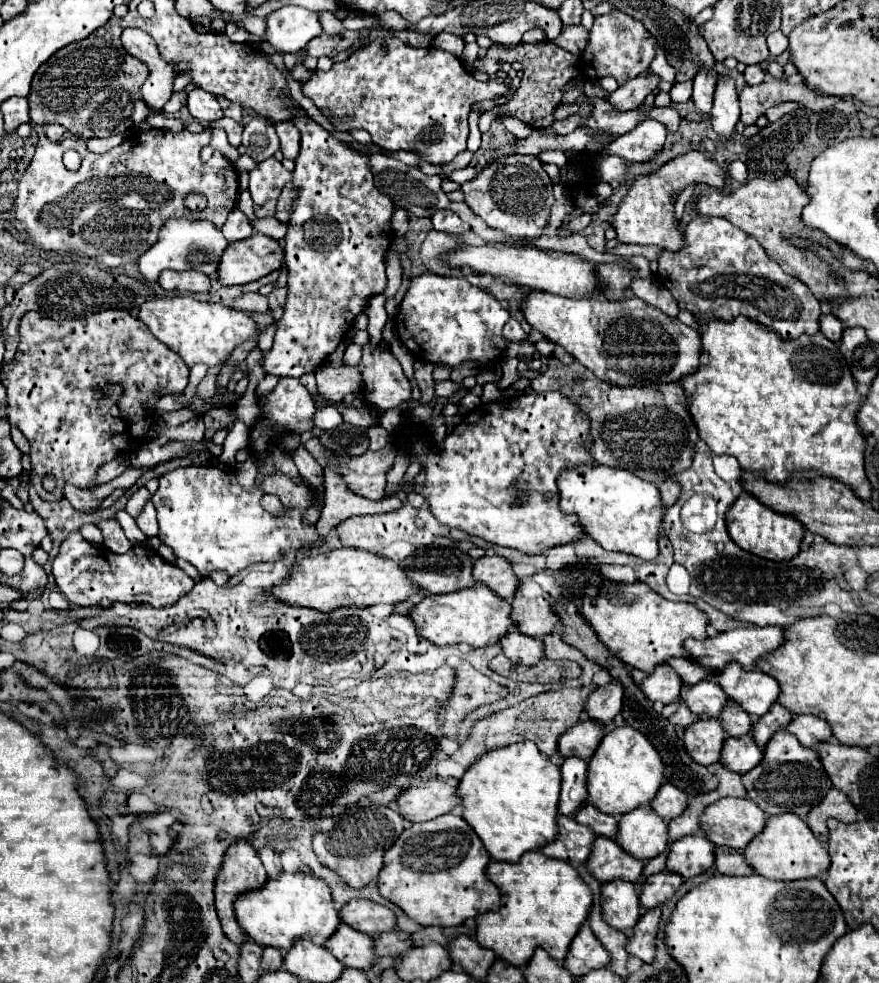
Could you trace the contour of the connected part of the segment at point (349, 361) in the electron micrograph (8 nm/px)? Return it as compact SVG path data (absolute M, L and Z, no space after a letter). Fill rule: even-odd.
M351 343L351 345L347 347L347 351L345 351L343 365L351 367L351 365L357 365L359 361L361 361L361 347L359 347L359 345L355 345L355 343Z

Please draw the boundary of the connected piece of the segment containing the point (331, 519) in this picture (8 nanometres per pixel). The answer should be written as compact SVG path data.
M345 483L325 485L325 507L316 525L317 533L321 539L325 539L329 535L329 529L335 529L341 521L349 517L385 513L385 511L393 511L399 507L401 507L401 501L397 497L385 497L383 501L371 501L371 499L363 499L351 493L345 487Z

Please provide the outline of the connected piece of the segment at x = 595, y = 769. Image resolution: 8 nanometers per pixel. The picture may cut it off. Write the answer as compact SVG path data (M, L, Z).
M625 725L603 735L587 767L587 791L595 809L607 815L623 815L647 805L661 787L663 761L655 747L637 729Z

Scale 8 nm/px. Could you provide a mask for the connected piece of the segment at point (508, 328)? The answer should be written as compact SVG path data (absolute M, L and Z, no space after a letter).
M509 319L507 321L507 325L505 325L505 329L503 329L503 339L507 339L507 341L521 341L521 339L525 339L527 335L525 335L525 331L521 329L521 325L515 321L515 319Z

